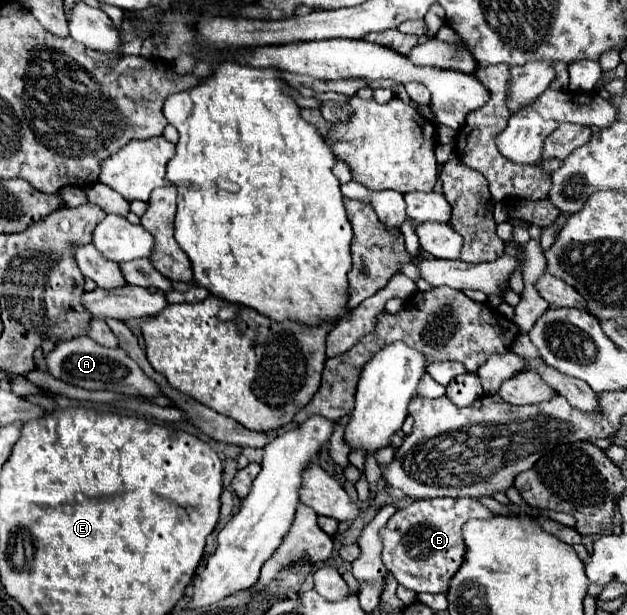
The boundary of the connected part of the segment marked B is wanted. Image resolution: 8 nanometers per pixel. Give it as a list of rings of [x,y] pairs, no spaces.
[[[428,498],[428,500],[420,500],[420,502],[412,502],[408,508],[398,510],[388,524],[380,530],[380,538],[384,542],[384,550],[382,550],[382,560],[386,564],[386,568],[392,572],[392,576],[398,580],[398,584],[414,590],[416,594],[420,592],[446,592],[448,590],[448,582],[450,578],[456,574],[456,570],[460,568],[462,560],[464,560],[464,540],[462,540],[462,526],[470,520],[470,518],[490,518],[494,516],[486,506],[482,506],[478,500],[474,498]]]

